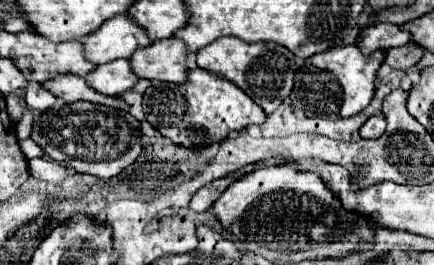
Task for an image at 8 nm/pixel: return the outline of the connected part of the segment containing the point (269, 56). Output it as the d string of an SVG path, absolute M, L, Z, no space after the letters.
M220 37L196 53L198 67L214 71L236 83L248 97L252 97L254 103L258 103L264 109L266 115L274 113L292 91L294 73L296 73L294 59L296 59L294 53L288 51L284 45L246 43L240 41L238 37Z

